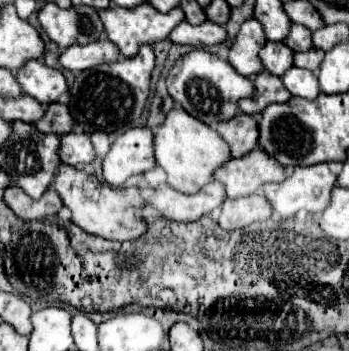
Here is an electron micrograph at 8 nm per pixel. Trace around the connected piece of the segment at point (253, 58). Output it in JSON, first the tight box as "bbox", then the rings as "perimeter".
{"bbox":[228,19,268,77],"perimeter":[[[256,19],[246,21],[230,49],[230,55],[228,55],[230,65],[244,77],[258,75],[260,71],[264,71],[264,65],[262,65],[258,53],[266,45],[266,41],[268,39],[264,35],[262,23]]]}

